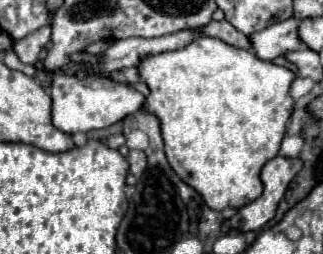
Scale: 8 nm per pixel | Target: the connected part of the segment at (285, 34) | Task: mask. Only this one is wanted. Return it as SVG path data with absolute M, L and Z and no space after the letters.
M289 18L285 22L277 22L261 32L251 34L249 38L253 42L253 52L261 60L273 60L277 56L287 54L289 50L299 50L301 38L297 34L297 28L299 28L299 20Z

